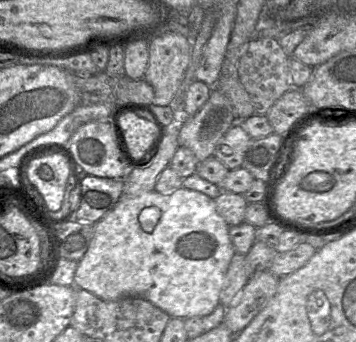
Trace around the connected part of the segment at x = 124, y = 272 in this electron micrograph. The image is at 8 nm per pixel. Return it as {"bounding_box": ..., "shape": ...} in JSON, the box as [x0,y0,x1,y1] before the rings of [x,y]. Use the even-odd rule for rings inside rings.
{"bounding_box":[74,187,235,318],"shape":[[[180,187],[169,194],[152,190],[136,196],[121,196],[116,205],[95,224],[89,247],[78,261],[74,286],[105,301],[141,297],[171,318],[204,317],[220,304],[225,275],[235,254],[229,227],[217,212],[214,199],[199,191]]]}

